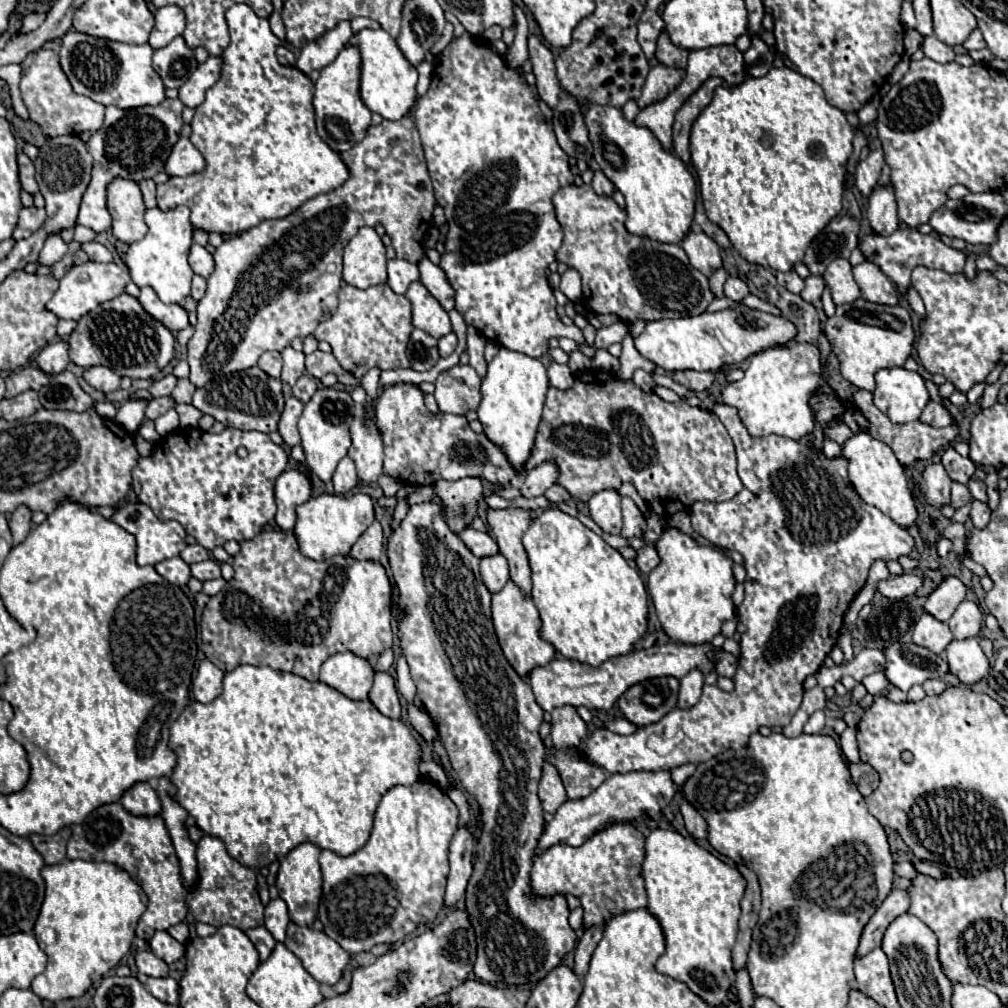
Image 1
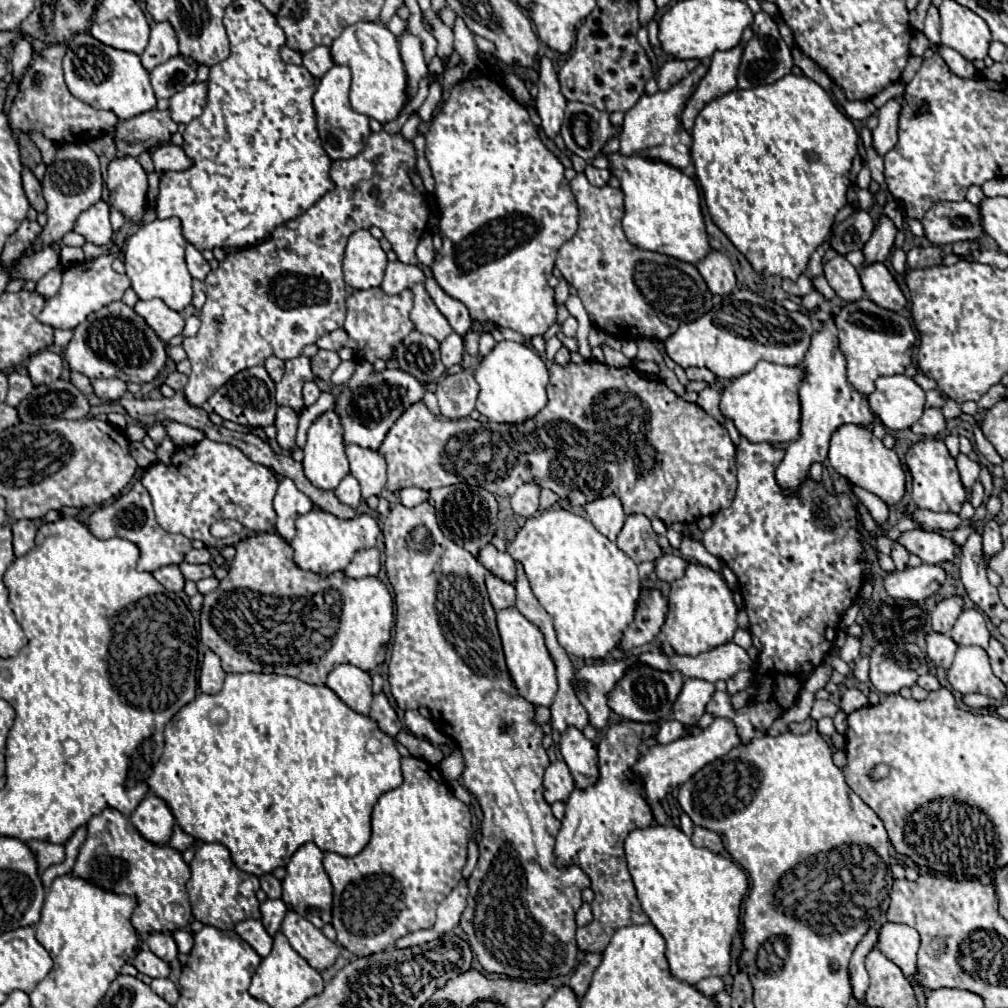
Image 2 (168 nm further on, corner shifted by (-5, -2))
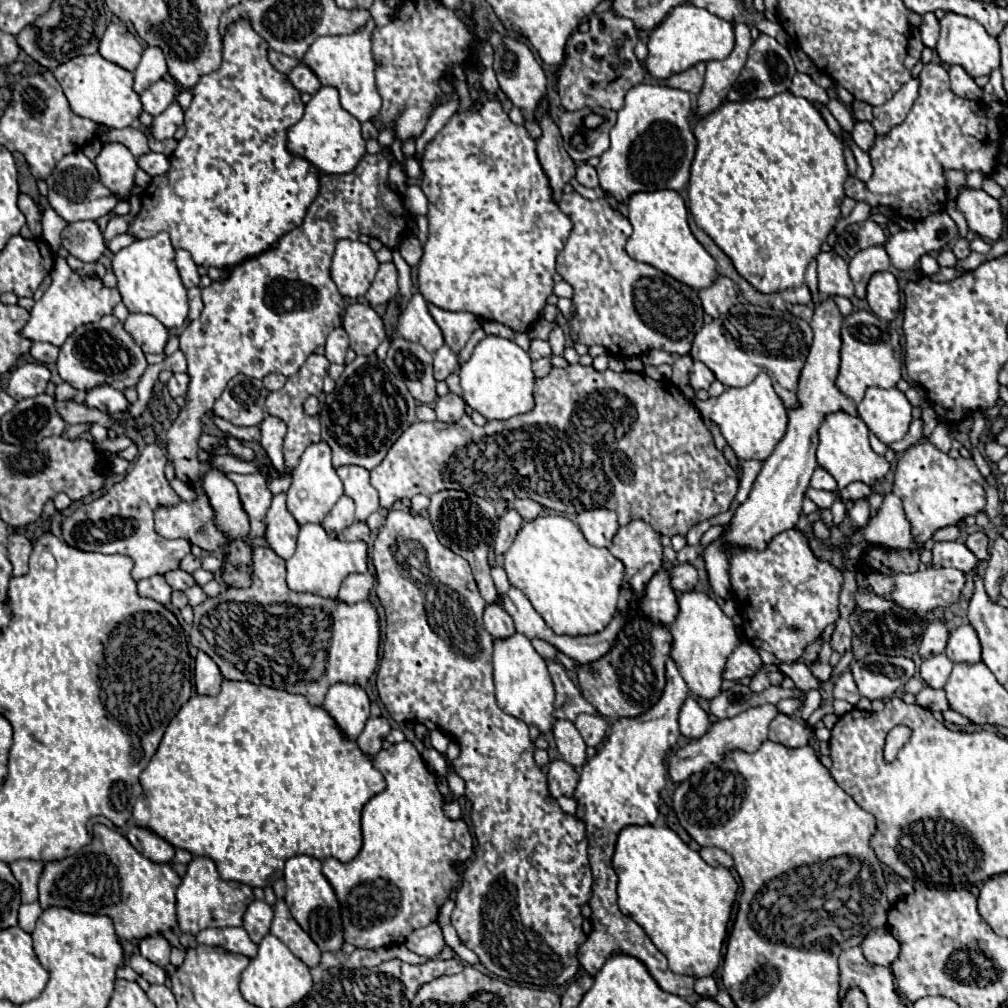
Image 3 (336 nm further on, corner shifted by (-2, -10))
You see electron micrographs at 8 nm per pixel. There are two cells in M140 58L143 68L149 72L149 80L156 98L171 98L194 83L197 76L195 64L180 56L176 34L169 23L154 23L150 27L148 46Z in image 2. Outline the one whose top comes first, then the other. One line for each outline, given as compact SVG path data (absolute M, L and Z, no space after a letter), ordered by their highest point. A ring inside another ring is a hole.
M154 23L150 27L148 46L140 55L141 64L147 72L180 55L176 34L169 23Z
M177 55L159 64L149 72L152 91L156 98L169 99L183 88L194 83L197 76L195 64Z

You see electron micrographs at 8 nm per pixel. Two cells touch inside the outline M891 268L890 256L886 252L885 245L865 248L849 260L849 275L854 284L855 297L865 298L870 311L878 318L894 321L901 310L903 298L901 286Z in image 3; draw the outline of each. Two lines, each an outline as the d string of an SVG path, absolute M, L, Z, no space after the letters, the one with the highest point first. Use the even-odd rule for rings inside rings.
M885 245L865 248L849 260L849 275L855 289L855 297L864 299L866 287L871 276L876 272L891 270L890 256Z
M892 270L876 272L866 287L866 302L880 319L894 321L902 307L901 286Z

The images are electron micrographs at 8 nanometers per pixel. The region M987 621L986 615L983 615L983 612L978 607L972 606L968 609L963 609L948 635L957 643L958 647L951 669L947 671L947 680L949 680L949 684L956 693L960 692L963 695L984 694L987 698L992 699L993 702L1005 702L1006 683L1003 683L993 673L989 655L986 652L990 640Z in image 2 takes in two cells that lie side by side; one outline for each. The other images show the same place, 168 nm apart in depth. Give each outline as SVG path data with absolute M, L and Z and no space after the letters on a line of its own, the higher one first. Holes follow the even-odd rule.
M978 607L963 609L948 636L957 645L973 645L986 649L990 640L987 621L986 615Z
M958 645L947 680L953 691L961 694L984 694L993 702L1005 702L1006 688L991 669L986 649L973 645Z

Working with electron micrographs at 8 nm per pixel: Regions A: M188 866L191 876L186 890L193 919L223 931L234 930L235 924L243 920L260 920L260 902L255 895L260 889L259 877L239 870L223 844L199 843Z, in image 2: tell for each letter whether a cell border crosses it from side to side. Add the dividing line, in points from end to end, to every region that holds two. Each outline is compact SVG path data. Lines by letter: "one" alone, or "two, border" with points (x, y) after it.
A: one

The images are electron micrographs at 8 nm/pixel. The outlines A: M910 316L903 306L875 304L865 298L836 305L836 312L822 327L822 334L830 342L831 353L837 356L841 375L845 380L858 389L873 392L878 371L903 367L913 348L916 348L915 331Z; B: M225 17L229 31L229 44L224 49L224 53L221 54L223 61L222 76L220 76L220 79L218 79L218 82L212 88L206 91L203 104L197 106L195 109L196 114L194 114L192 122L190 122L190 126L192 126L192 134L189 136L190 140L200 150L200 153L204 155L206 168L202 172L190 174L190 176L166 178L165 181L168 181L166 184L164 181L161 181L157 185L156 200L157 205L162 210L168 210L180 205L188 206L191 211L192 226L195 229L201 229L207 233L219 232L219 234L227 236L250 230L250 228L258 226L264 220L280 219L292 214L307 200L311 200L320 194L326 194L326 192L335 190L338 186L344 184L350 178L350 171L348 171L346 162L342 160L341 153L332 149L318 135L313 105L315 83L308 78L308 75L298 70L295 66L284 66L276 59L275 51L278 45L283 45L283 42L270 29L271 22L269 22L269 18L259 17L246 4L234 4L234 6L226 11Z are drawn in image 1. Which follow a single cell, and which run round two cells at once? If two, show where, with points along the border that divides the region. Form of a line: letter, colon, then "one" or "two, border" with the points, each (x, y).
A: one
B: one

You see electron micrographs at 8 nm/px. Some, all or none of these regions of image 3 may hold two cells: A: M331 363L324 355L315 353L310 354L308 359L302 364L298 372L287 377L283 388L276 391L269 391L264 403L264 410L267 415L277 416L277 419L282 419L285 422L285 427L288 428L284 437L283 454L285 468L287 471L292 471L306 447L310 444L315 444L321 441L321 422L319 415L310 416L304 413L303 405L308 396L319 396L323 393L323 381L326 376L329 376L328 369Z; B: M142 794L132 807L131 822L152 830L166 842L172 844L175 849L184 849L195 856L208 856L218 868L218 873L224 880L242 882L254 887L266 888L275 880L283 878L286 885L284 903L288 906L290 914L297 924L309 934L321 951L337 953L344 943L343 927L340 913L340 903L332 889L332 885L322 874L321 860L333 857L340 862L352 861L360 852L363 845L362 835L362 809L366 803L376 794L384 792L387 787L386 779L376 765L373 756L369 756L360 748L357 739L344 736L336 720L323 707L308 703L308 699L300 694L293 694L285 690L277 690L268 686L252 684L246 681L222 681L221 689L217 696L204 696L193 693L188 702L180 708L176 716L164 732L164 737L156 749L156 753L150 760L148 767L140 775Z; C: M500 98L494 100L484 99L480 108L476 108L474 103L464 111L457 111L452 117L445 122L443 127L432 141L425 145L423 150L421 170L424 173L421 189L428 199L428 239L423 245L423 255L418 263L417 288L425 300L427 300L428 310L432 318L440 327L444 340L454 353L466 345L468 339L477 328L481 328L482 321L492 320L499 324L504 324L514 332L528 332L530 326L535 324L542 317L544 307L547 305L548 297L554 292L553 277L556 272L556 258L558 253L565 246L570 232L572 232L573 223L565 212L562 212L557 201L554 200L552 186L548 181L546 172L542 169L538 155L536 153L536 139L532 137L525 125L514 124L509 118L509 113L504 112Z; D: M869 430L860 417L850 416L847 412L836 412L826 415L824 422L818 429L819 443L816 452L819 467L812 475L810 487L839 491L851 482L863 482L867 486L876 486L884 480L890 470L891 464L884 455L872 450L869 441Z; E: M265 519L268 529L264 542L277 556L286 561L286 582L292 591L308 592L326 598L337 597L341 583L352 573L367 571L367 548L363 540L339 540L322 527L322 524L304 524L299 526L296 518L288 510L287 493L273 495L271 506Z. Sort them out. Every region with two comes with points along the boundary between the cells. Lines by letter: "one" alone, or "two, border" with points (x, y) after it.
A: one
B: two, border (320, 860), (306, 853), (292, 855), (284, 863), (283, 877)
C: two, border (427, 303), (434, 303), (443, 309), (469, 311), (481, 321)
D: two, border (819, 467), (823, 467), (833, 477), (838, 489)
E: two, border (300, 526), (296, 536), (295, 548), (287, 560)

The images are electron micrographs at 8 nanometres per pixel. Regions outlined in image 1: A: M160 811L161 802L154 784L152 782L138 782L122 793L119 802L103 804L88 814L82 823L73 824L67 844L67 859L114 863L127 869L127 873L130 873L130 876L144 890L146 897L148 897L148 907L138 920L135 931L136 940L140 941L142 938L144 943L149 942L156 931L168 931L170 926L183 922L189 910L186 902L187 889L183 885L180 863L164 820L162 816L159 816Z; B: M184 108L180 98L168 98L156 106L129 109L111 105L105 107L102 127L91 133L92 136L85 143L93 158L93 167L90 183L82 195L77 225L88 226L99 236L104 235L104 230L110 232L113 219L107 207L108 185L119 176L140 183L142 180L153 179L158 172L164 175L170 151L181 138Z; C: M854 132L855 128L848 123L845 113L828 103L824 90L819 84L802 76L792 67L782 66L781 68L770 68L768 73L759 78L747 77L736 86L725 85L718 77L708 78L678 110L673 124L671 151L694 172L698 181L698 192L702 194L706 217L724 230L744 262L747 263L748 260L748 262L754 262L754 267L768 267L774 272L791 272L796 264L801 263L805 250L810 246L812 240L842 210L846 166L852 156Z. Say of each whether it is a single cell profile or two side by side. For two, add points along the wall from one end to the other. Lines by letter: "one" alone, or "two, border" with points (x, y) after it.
A: two, border (120, 802), (131, 813), (158, 815)
B: one
C: two, border (723, 85), (720, 85), (713, 92), (711, 100), (691, 125), (688, 138), (690, 165)

